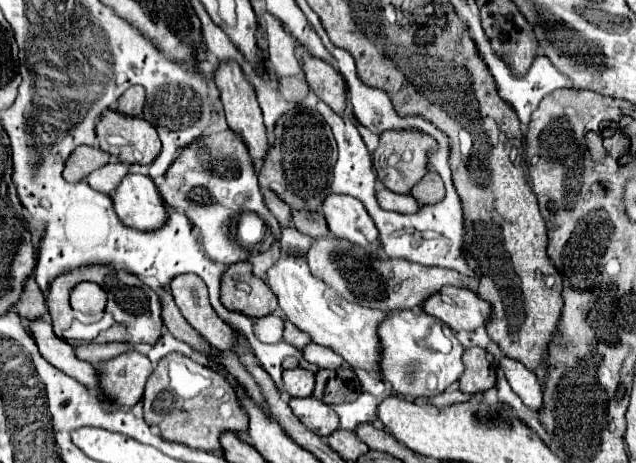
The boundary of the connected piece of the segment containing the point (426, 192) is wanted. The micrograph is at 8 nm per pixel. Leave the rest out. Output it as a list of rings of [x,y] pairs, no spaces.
[[[429,170],[427,176],[411,190],[411,196],[417,198],[421,204],[435,204],[445,198],[443,180],[435,170]]]

